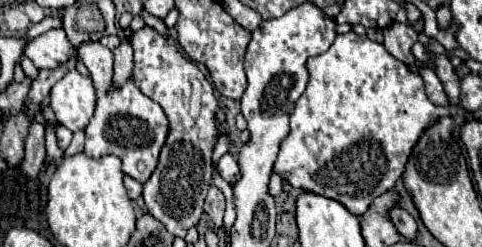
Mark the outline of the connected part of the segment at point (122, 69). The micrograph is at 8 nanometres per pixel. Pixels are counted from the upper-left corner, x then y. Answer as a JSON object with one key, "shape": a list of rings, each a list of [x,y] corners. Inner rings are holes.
{"shape":[[[122,43],[120,47],[114,49],[114,75],[112,75],[112,85],[114,87],[122,87],[122,83],[126,83],[132,75],[134,63],[132,63],[132,47],[130,43]]]}

